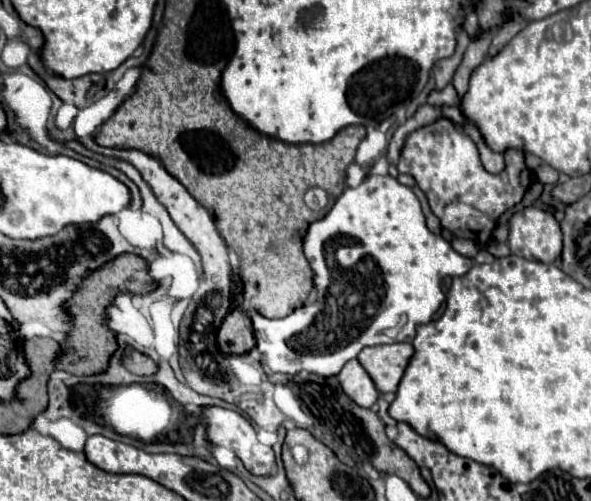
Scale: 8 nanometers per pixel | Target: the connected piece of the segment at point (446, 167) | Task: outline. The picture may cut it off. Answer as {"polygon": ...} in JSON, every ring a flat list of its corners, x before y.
{"polygon":[[439,119,405,139,397,169,415,179,417,187,425,193,433,215,445,229,459,239,469,239,479,247,485,247,493,237,497,219,517,205,531,185,533,171,525,165,525,153,519,149,507,149,503,157,505,169,495,175,487,173,479,163,475,143,463,133,463,127,449,119]]}

